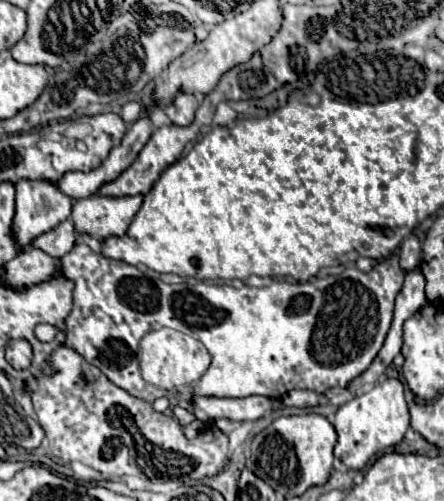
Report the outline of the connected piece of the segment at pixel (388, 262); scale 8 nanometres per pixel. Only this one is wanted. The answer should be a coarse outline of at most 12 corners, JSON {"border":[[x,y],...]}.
{"border":[[87,244],[65,344],[153,402],[141,338],[201,340],[201,396],[363,374],[407,270],[165,284]]}

